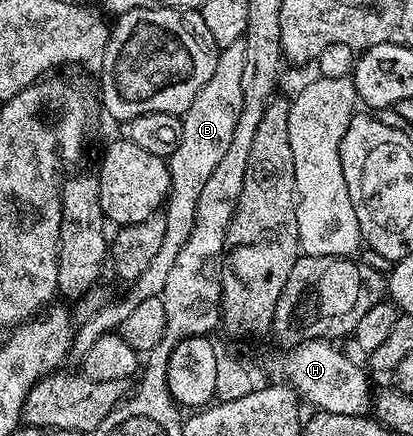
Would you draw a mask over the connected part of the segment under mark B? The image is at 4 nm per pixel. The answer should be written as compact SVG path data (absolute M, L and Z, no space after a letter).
M228 44L221 47L216 72L212 72L212 80L196 92L196 100L186 113L181 115L182 135L180 148L172 152L168 159L170 168L170 192L164 203L164 240L160 244L160 252L152 256L148 268L140 272L140 276L125 287L126 292L119 302L107 301L95 314L89 315L86 322L79 321L74 331L74 341L70 344L70 352L66 356L65 365L70 368L81 367L84 356L88 356L92 344L100 340L100 336L115 331L130 316L135 308L144 300L160 296L164 292L164 284L168 281L168 272L172 272L172 264L176 264L176 256L180 256L180 248L192 236L192 228L196 224L196 204L200 200L200 192L208 176L220 164L224 152L228 152L228 144L232 144L232 132L236 132L236 120L240 120L240 112L244 104L244 92L240 88L240 79L244 76L244 44Z

